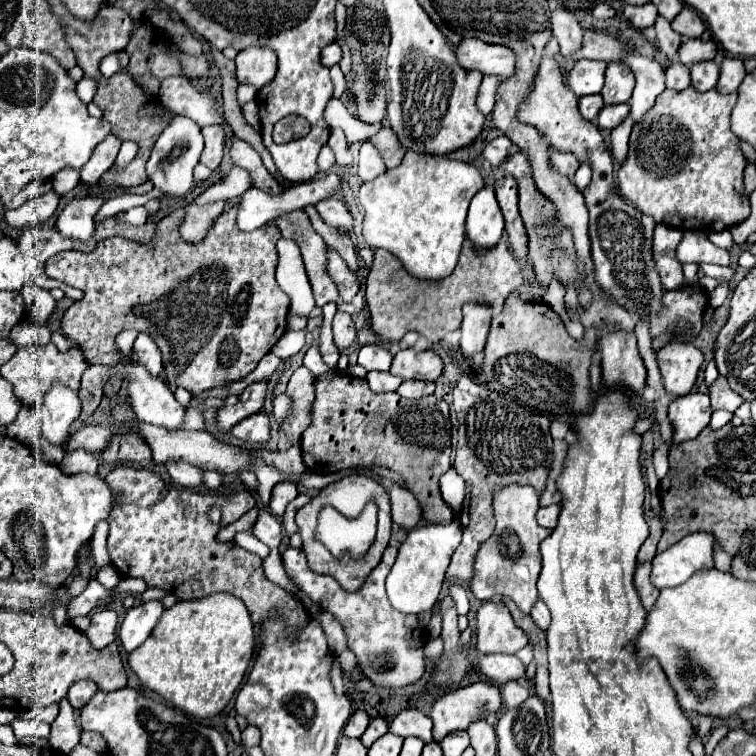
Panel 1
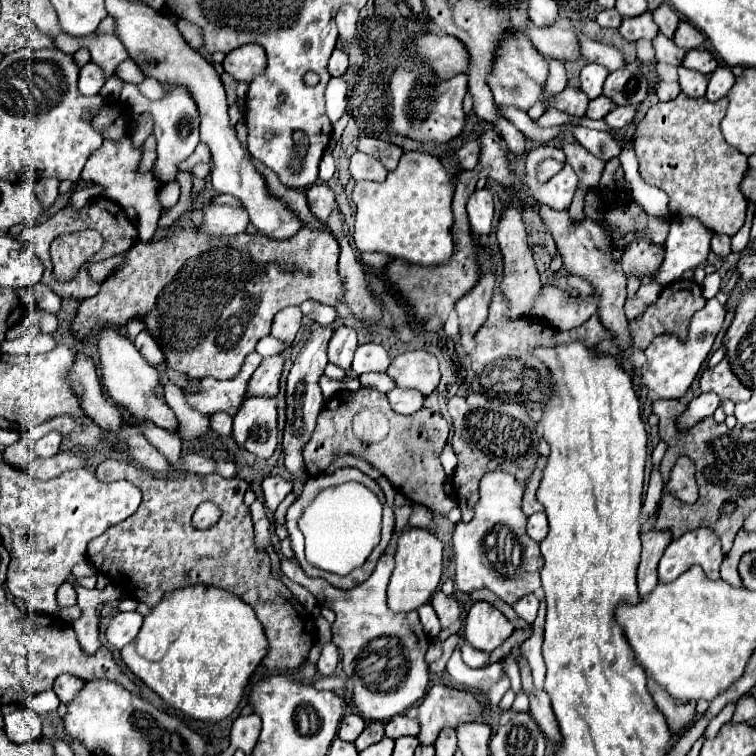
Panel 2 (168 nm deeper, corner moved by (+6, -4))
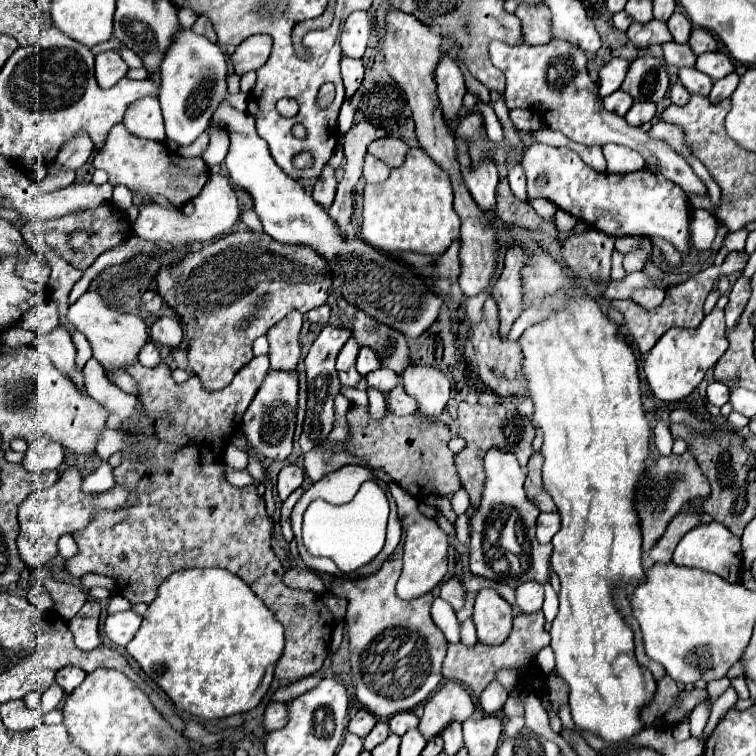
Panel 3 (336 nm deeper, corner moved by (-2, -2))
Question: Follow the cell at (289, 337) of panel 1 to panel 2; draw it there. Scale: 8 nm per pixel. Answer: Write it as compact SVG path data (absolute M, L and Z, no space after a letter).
M264 336L258 344L256 344L256 352L262 354L262 356L272 356L272 354L278 354L282 350L282 342L272 338L272 336Z

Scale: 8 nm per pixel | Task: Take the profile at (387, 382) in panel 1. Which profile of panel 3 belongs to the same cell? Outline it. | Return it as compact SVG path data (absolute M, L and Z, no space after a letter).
M378 368L378 370L370 372L370 374L366 376L366 380L368 380L370 386L378 388L380 392L390 392L392 388L396 388L396 386L400 384L400 374L392 372L392 370L388 370L388 368Z

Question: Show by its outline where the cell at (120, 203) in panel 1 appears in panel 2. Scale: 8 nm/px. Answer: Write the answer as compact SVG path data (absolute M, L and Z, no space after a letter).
M177 181L169 182L160 188L158 200L162 207L171 208L178 202L180 193L180 186Z

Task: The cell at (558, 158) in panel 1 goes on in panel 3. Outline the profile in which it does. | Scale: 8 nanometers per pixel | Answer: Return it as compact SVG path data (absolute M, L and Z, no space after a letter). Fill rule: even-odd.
M546 144L528 146L522 168L528 182L528 200L546 198L554 202L560 210L570 212L574 218L586 222L588 226L602 230L610 236L660 236L670 240L678 252L686 254L688 248L688 212L684 190L666 180L662 174L650 170L638 170L630 174L608 174L596 172L586 166L580 156L570 148L554 148ZM538 174L546 174L546 188L536 188L534 180Z

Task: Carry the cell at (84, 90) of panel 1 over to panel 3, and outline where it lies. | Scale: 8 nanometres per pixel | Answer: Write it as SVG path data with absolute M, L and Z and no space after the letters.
M100 52L96 56L96 82L100 88L112 88L118 80L122 80L128 72L126 62L118 56L118 52Z

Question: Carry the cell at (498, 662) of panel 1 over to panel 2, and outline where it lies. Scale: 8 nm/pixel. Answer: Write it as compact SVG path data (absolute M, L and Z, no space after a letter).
M466 640L460 642L460 650L462 650L462 660L470 666L470 668L482 668L488 664L488 652L480 652L480 650L474 650Z

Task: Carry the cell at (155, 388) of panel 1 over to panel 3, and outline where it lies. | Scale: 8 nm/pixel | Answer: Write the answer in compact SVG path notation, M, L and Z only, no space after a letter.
M86 292L74 304L70 304L66 322L76 326L88 338L94 358L102 364L106 372L128 370L128 366L132 366L138 360L142 346L148 342L147 326L142 318L112 310L96 292Z

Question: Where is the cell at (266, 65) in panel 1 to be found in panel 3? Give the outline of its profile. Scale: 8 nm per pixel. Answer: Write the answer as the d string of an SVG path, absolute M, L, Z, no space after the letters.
M258 34L258 36L250 36L246 38L242 44L238 44L236 52L232 54L232 64L238 76L250 72L250 70L258 70L266 64L268 56L272 50L272 38L266 34Z

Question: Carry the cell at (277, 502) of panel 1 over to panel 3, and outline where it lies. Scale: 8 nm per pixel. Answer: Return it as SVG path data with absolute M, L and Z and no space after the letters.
M290 464L290 466L282 468L278 474L278 484L276 484L280 500L284 502L296 488L302 486L302 482L304 482L304 470L300 466Z

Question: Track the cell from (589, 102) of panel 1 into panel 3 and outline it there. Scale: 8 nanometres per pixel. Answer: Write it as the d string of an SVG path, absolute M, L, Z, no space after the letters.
M616 90L616 92L612 92L610 96L602 98L602 104L604 104L604 110L614 112L614 114L618 114L618 116L624 116L624 114L630 110L630 106L634 104L634 100L632 100L632 96L628 96L626 92Z

